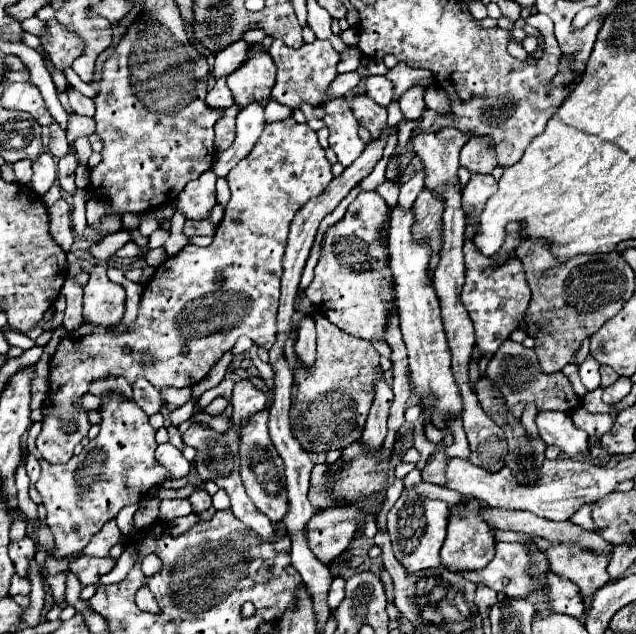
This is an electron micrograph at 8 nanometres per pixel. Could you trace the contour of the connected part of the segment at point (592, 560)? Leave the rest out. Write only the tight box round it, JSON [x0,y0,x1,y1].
[494,529,610,617]

